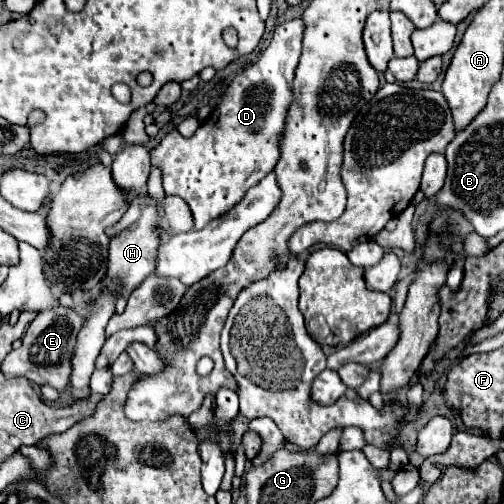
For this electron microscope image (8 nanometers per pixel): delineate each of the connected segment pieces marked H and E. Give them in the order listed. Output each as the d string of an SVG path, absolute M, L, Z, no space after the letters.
M144 196L140 202L140 210L142 210L140 218L110 242L110 266L104 284L112 284L120 280L122 282L120 294L124 298L128 298L130 292L147 276L153 274L156 268L156 250L160 246L160 226L158 226L160 218L158 218L156 200L152 196Z
M56 306L48 312L42 312L32 320L28 326L26 334L22 336L22 346L18 350L12 350L4 362L2 362L2 374L6 378L28 378L30 382L36 384L50 384L56 390L66 390L68 388L68 378L70 378L70 358L74 354L74 344L76 344L76 334L80 326L84 324L84 316L68 310L64 306Z

